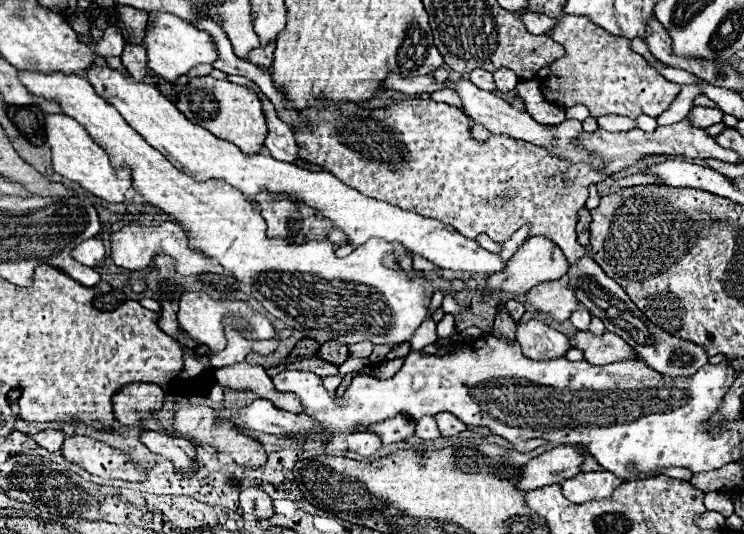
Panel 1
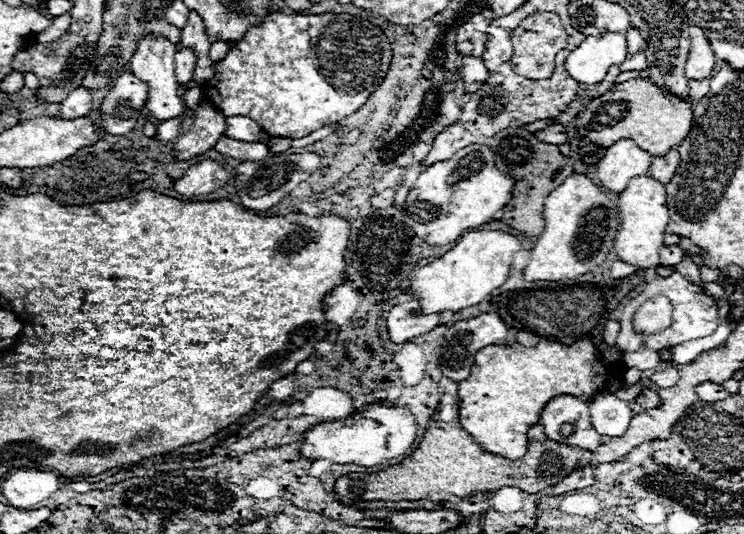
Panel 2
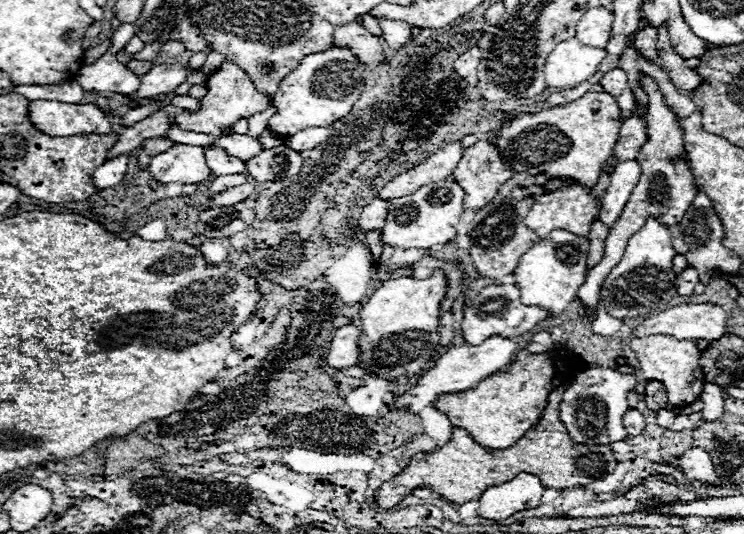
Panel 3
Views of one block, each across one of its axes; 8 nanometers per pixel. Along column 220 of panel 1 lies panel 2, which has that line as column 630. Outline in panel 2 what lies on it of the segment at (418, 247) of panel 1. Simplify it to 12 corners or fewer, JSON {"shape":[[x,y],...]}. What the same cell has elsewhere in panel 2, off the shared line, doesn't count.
{"shape":[[618,140],[598,162],[598,182],[618,194],[646,176],[652,154]]}

